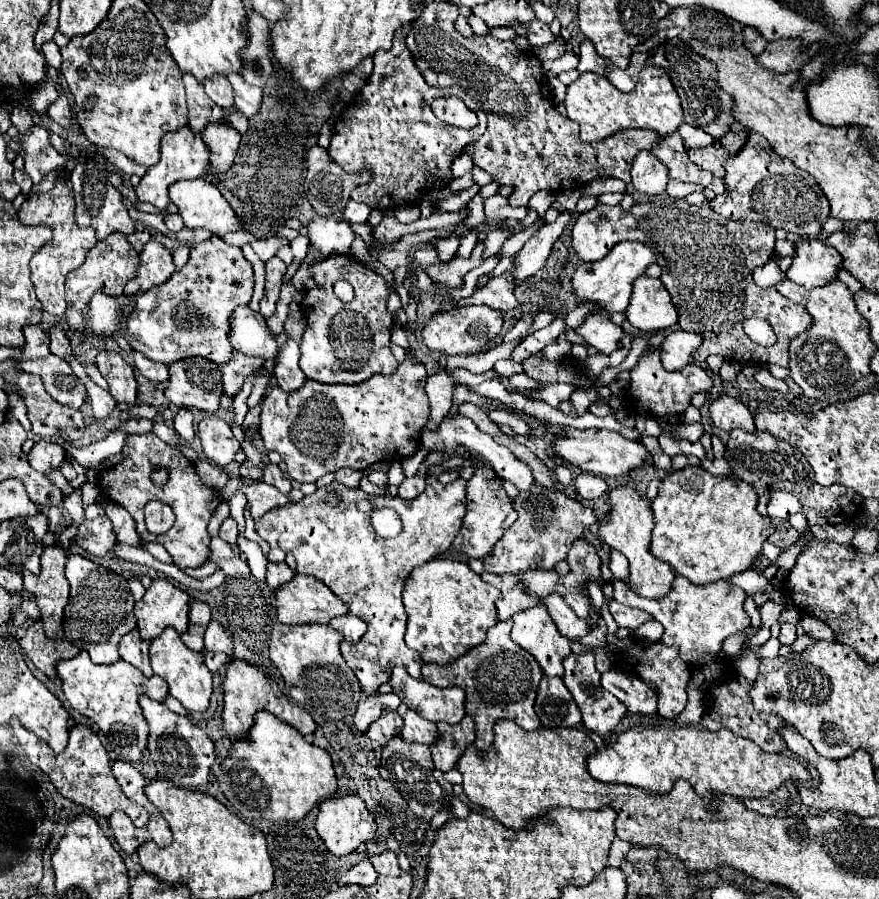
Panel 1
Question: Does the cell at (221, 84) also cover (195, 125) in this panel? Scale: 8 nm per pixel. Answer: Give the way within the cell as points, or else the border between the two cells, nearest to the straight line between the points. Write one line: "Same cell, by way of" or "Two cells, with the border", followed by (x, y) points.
Two cells, with the border (203, 83), (207, 98), (210, 98), (211, 102), (214, 102), (216, 105), (219, 105), (220, 107), (223, 107), (224, 109), (228, 110)

